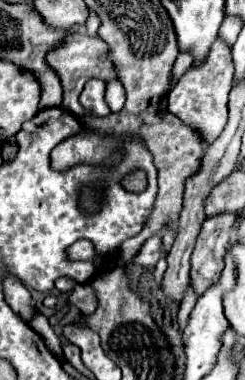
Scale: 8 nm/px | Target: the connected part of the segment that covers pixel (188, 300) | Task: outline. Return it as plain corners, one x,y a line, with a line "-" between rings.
190,281
186,294
180,304
180,309
177,315
177,322
179,324
179,331
183,333
185,326
187,325
189,314
195,306
196,296
193,289
192,282

